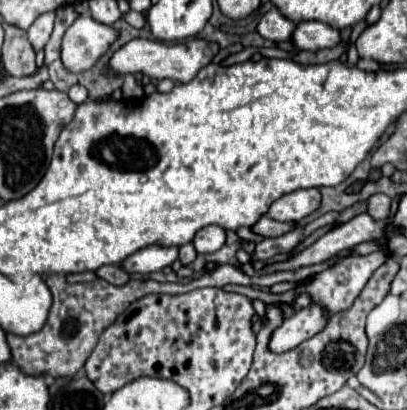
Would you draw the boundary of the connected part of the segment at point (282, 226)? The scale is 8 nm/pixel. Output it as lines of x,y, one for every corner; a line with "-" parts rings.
266,215
252,227
254,233
260,233
264,237
282,237
282,235
290,233
292,229
296,229
296,223
280,223
280,221
268,219

